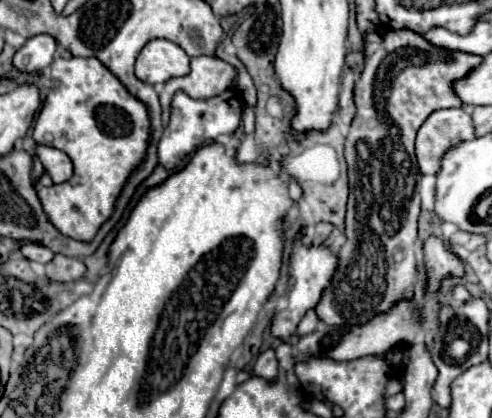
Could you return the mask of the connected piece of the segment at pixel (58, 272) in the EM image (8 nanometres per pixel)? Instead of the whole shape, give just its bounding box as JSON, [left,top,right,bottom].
[46,254,86,282]

